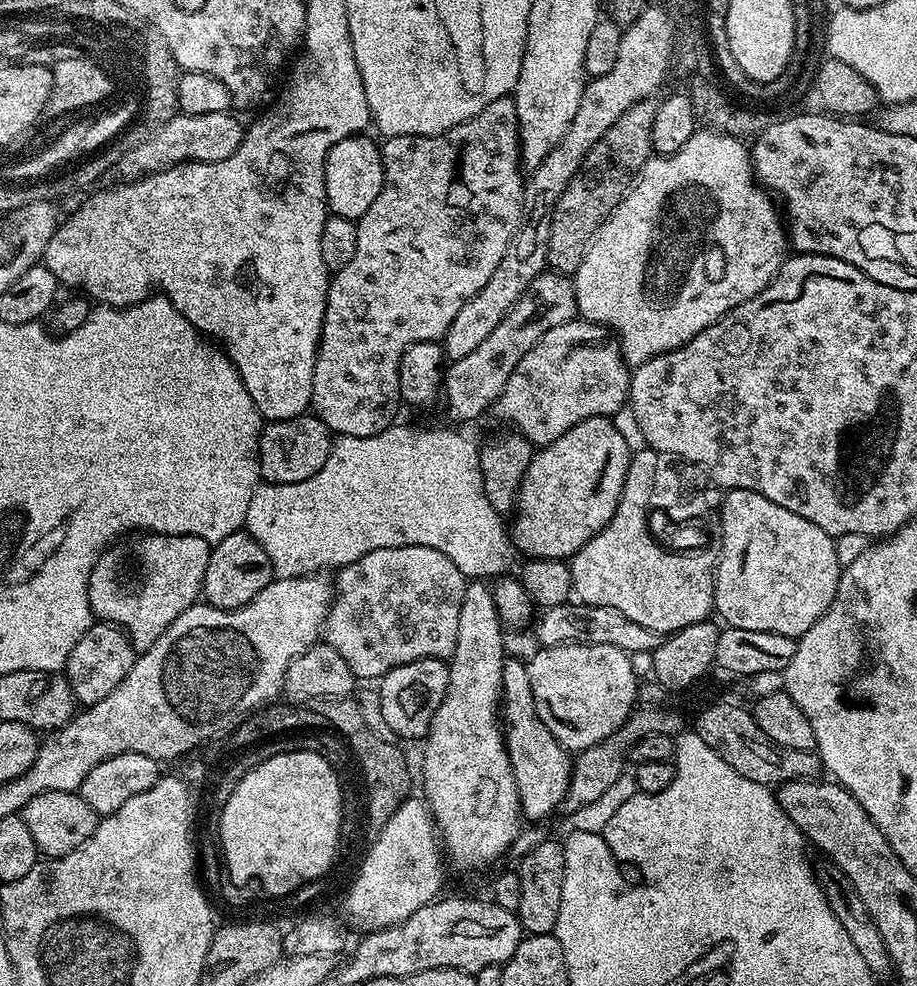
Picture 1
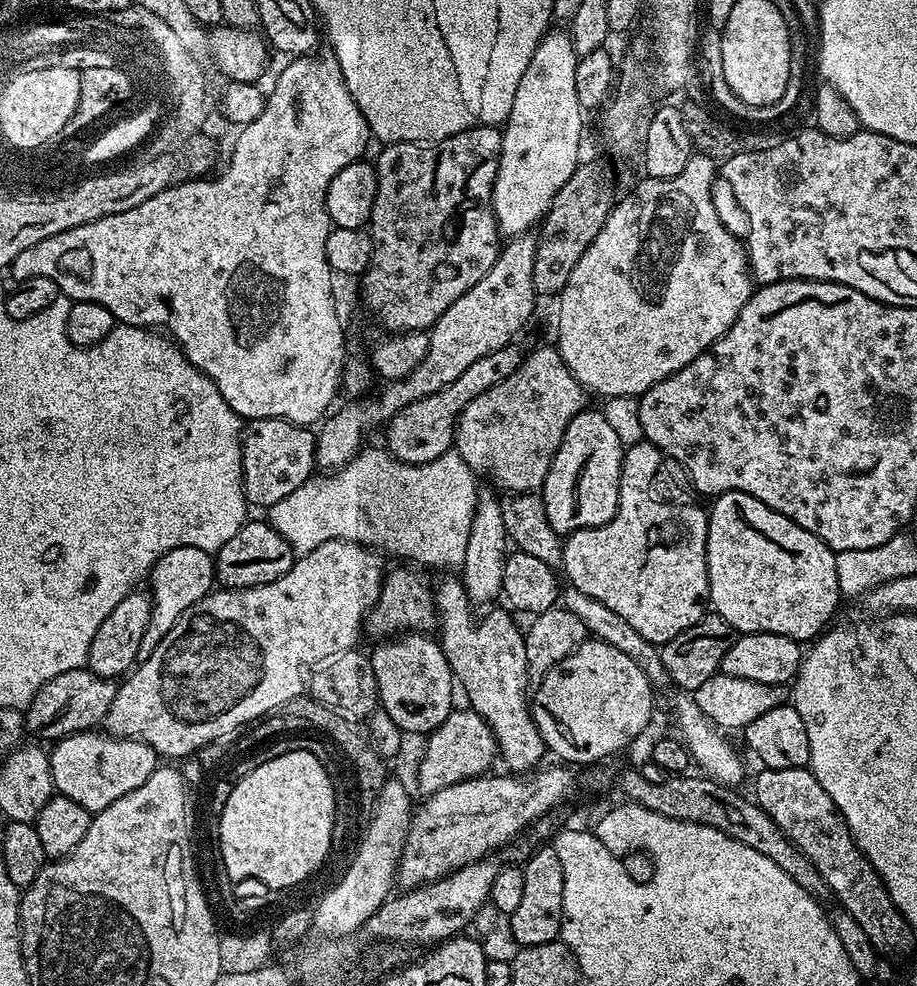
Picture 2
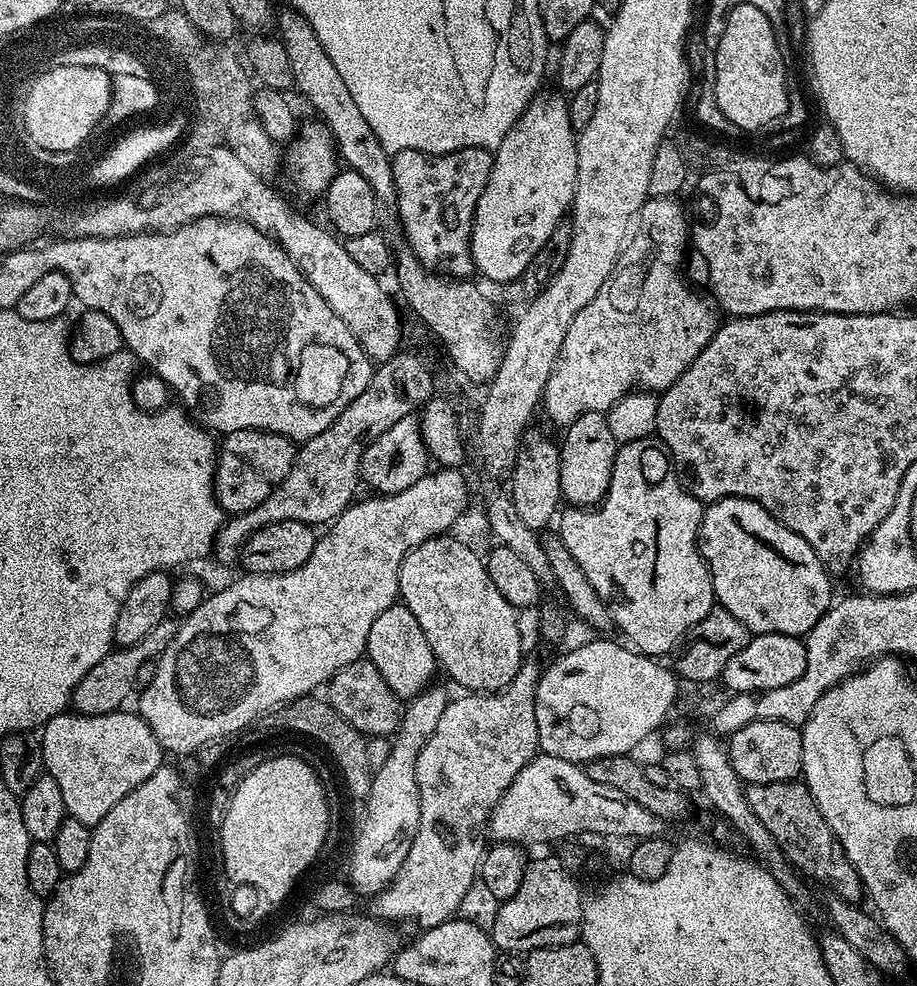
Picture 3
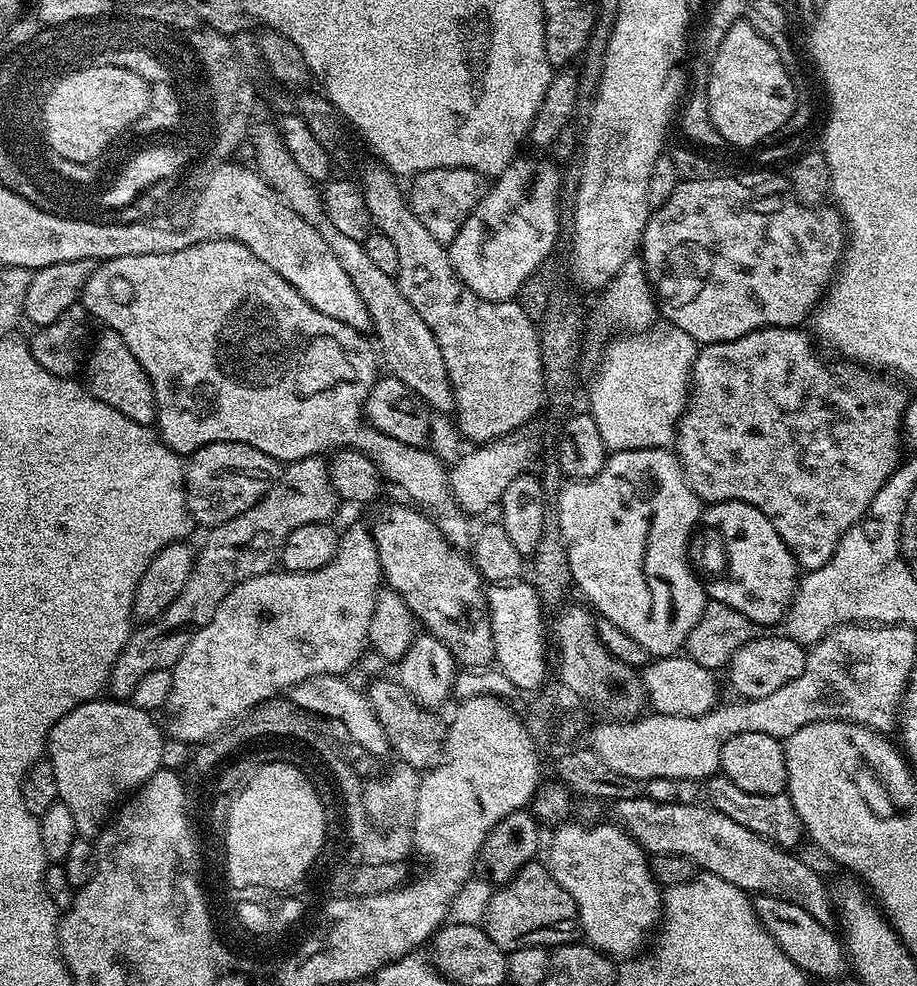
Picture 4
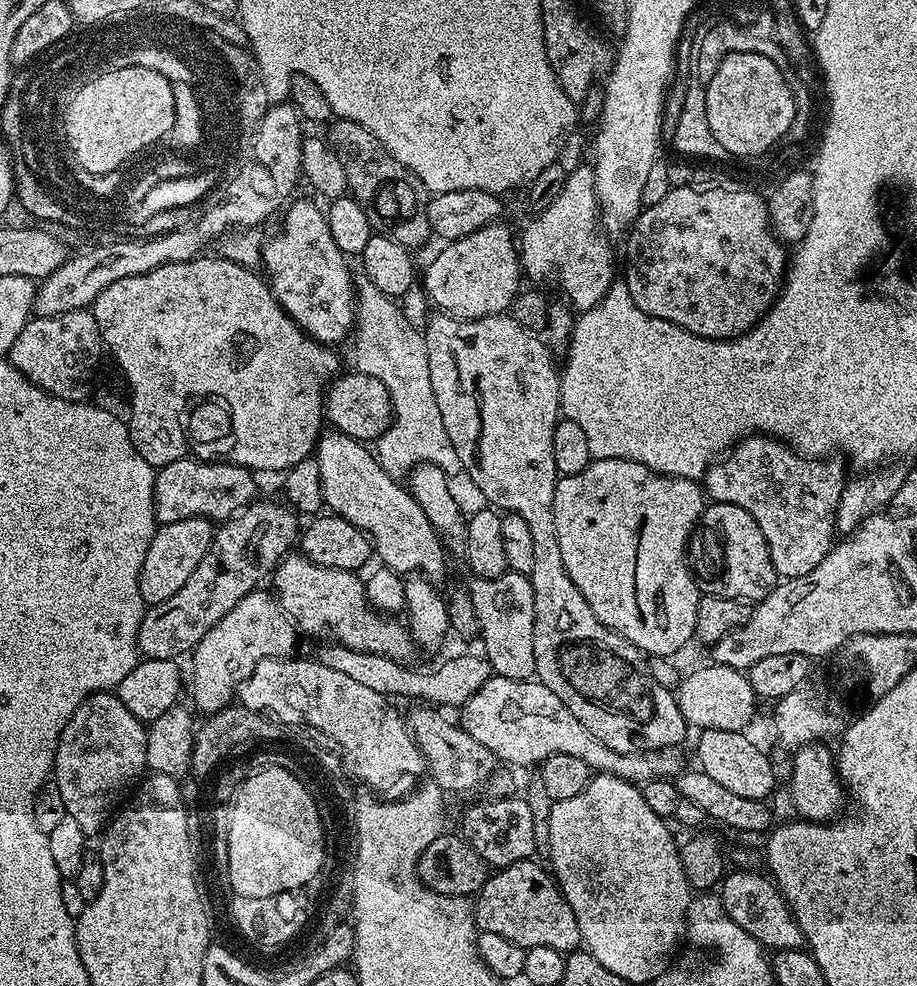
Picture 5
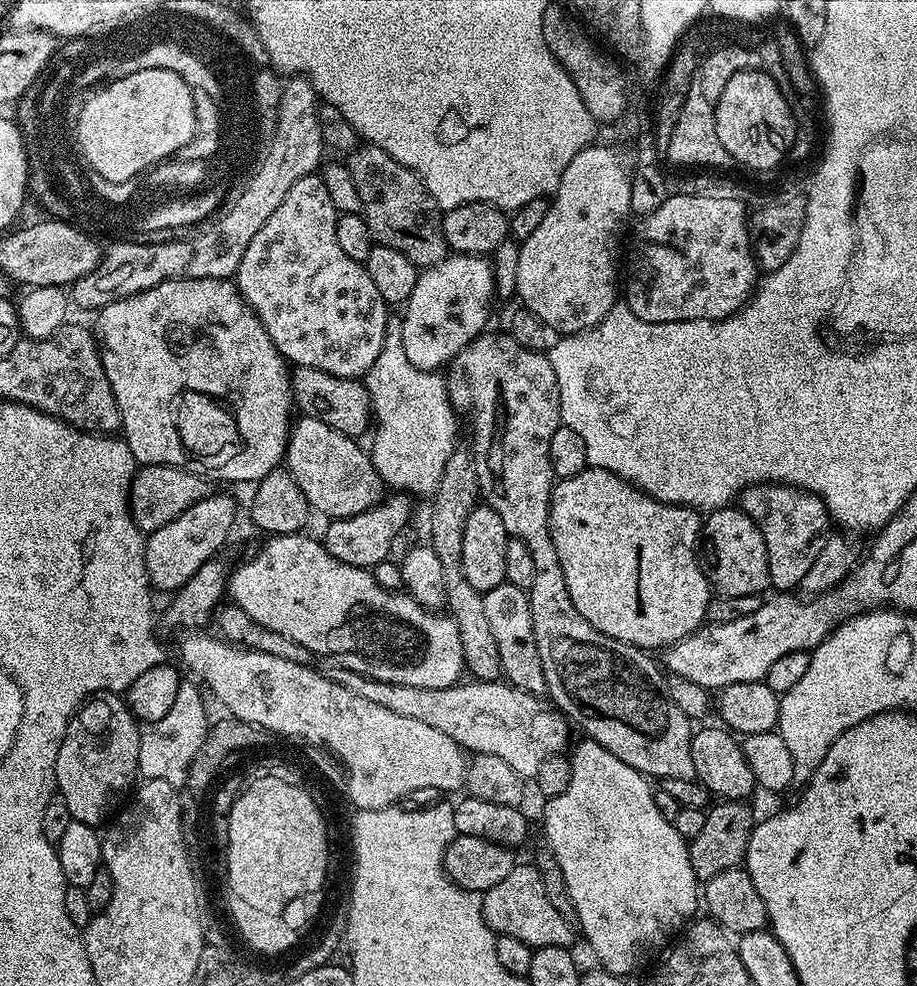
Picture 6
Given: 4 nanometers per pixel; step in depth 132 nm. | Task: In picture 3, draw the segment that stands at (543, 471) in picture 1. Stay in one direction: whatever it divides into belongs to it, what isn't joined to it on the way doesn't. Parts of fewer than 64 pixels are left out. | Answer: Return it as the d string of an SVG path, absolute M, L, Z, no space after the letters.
M602 412L582 414L573 424L563 429L562 436L564 445L561 443L558 448L561 497L569 505L578 508L587 509L599 505L610 486L618 447L614 434L610 434L607 415Z

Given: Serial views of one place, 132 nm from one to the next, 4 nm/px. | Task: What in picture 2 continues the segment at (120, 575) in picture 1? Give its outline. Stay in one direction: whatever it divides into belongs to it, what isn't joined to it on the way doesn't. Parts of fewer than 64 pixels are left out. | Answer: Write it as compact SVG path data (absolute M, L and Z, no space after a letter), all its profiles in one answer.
M178 546L158 558L158 562L152 566L151 580L152 613L146 626L146 634L142 634L142 646L138 646L138 661L150 658L158 642L162 642L162 638L166 638L170 630L174 630L174 622L178 622L178 618L182 618L182 614L190 610L190 606L194 606L202 597L213 591L216 580L213 553L198 550L198 546Z

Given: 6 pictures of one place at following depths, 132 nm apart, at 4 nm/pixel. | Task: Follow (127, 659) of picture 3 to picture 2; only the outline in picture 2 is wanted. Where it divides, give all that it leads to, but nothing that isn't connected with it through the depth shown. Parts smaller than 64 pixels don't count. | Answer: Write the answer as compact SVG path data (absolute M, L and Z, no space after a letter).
M87 667L66 670L66 674L58 674L58 678L50 678L38 694L34 694L31 704L23 713L24 726L29 733L41 736L47 742L73 736L75 732L87 732L103 725L106 714L110 710L110 702L114 702L116 680L106 680L94 674Z

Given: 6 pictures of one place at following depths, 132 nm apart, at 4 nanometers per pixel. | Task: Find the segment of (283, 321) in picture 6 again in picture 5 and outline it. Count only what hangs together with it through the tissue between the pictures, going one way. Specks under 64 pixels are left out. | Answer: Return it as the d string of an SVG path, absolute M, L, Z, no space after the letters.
M293 199L283 209L284 221L281 222L280 229L269 240L267 237L263 241L262 268L265 268L263 271L266 273L267 283L276 295L276 301L284 308L284 313L313 340L336 346L339 340L349 339L356 322L356 289L352 284L353 273L350 269L348 270L349 261L344 252L338 250L338 246L334 246L334 238L330 235L325 209L319 208L315 204L317 203L315 199L312 199L313 201L295 200Z

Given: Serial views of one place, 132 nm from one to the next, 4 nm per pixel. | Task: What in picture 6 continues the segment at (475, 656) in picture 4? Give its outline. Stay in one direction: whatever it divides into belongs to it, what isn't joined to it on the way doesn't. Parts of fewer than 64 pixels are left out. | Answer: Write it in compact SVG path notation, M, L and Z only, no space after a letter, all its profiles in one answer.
M301 415L293 423L288 433L286 470L298 482L309 509L317 508L327 518L339 518L362 514L380 503L386 485L372 465L371 455L356 444L353 437L344 436L313 416Z

